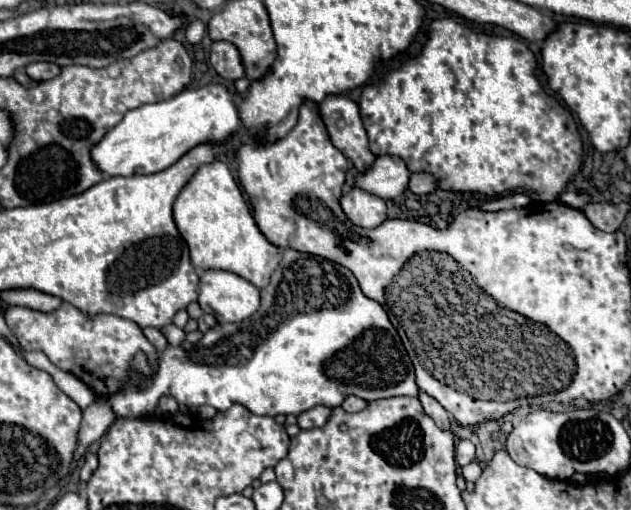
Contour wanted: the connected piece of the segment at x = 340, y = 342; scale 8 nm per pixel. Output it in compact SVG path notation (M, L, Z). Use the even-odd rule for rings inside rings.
M285 248L285 250L283 250L283 260L281 260L279 268L271 274L269 286L261 290L261 308L259 308L253 316L249 316L249 318L245 318L243 322L237 322L237 324L215 324L211 330L207 330L207 332L203 334L203 340L199 340L197 344L183 342L181 346L169 346L165 352L159 354L159 372L157 372L157 374L151 374L151 368L149 368L147 358L145 358L143 354L137 354L137 358L133 360L133 368L135 368L135 370L133 370L133 376L131 376L131 386L125 388L125 390L121 390L121 392L117 392L117 394L113 394L113 396L109 398L109 400L111 400L111 406L113 406L113 412L115 412L117 416L121 416L121 418L141 418L141 416L151 414L163 394L171 394L173 398L177 398L181 412L185 412L185 408L191 410L191 412L195 412L201 404L209 404L209 406L213 406L215 410L225 411L231 407L233 403L239 403L243 404L247 410L251 410L253 414L267 414L267 416L277 416L277 414L285 414L285 416L287 416L287 414L293 414L293 416L299 416L301 412L311 410L311 408L315 408L315 406L335 408L335 406L339 406L339 404L341 404L347 396L351 396L351 394L355 394L357 398L363 398L363 400L367 400L367 402L371 402L371 400L381 400L381 398L393 398L393 396L417 396L417 394L419 394L417 384L415 384L415 372L413 372L411 358L407 356L405 346L403 346L403 342L401 342L397 330L395 330L393 324L389 322L389 316L387 316L387 312L383 310L383 306L381 306L379 302L367 298L367 296L361 292L361 288L359 288L355 276L351 274L351 270L347 270L347 268L343 268L343 266L331 262L331 260L297 252L297 250L293 250L293 248ZM139 374L151 376L151 378L147 380L147 386L141 388L141 390L135 388Z

